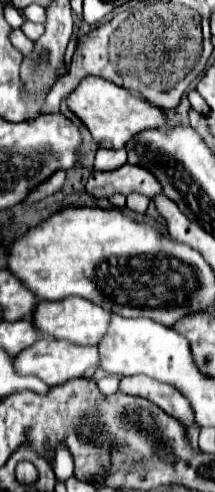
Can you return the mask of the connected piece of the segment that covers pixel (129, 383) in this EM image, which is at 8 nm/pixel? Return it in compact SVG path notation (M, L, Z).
M132 375L132 377L124 377L120 381L120 389L124 393L140 395L140 397L156 403L158 407L164 409L164 413L168 413L170 417L176 417L176 421L180 421L186 429L194 423L194 413L192 413L188 401L174 387L170 387L166 383L160 383L146 375Z

